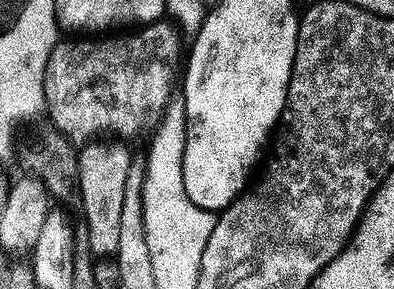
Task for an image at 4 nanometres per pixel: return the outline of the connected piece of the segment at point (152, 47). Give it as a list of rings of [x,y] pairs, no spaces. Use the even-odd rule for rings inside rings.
[[[172,21],[151,23],[149,27],[137,30],[135,33],[124,33],[119,37],[72,37],[69,39],[72,39],[69,43],[67,43],[67,41],[61,41],[56,44],[54,53],[46,65],[44,106],[46,108],[47,118],[52,118],[49,119],[51,126],[55,127],[56,130],[59,131],[61,135],[64,135],[65,138],[68,139],[68,142],[73,145],[88,145],[93,141],[99,140],[101,137],[112,137],[108,135],[117,135],[120,139],[140,139],[144,134],[147,136],[149,133],[155,132],[156,128],[160,126],[161,121],[164,119],[169,101],[174,97],[175,91],[172,90],[174,90],[175,87],[177,90],[178,72],[181,70],[182,60],[186,55],[186,43],[184,47],[186,39],[176,23]]]

